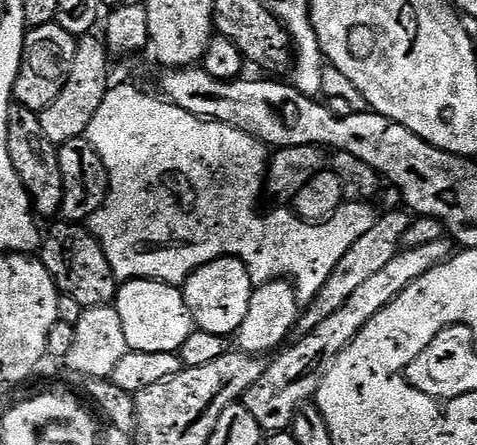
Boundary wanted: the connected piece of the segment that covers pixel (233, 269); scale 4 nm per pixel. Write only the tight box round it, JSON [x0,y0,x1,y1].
[183,256,255,336]

